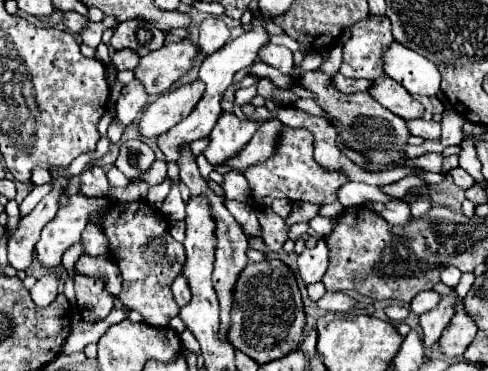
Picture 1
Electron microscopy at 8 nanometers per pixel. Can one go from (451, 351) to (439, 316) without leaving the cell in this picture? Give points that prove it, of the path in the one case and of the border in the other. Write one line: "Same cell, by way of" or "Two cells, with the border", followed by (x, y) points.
Two cells, with the border (438, 346), (442, 333), (446, 330), (450, 319), (454, 316), (453, 306), (458, 298)

